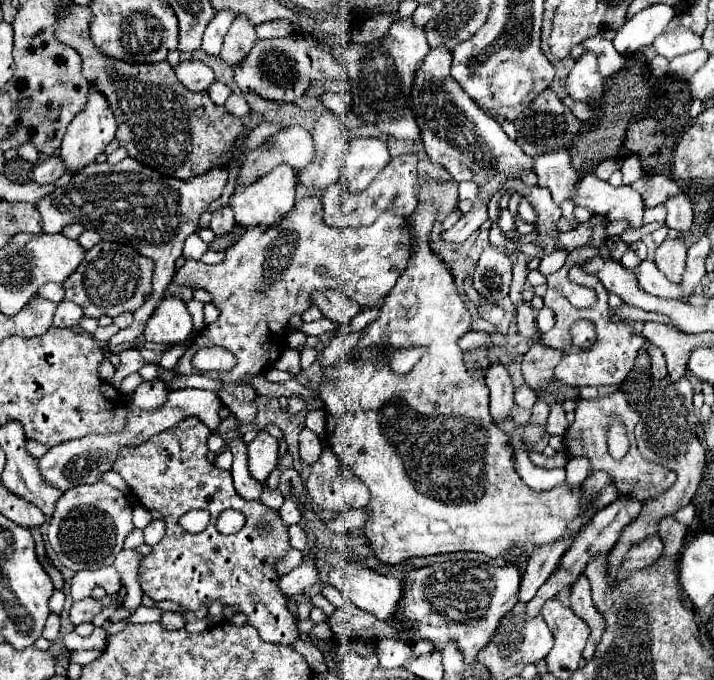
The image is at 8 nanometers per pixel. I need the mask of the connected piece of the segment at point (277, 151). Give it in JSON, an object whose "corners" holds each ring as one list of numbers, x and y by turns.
{"corners":[[301,126,281,128,277,134,269,136,259,148,251,150,241,158,237,184,249,186,279,164,303,168,303,164,311,160,311,152,313,152,311,132,307,132]]}

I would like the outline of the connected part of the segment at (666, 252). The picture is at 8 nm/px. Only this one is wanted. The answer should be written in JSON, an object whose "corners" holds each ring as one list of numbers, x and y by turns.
{"corners":[[679,238,665,240,655,252,657,268,675,284,681,282,685,272,685,258,687,258,687,244]]}

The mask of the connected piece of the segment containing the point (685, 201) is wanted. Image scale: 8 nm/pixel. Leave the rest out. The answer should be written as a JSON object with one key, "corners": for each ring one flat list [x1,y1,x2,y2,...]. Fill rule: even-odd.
{"corners":[[677,194,675,198,669,198,665,202,667,208,667,220,665,224,669,228,675,228,681,234,691,232,693,226,693,210,691,210,691,202,685,194]]}

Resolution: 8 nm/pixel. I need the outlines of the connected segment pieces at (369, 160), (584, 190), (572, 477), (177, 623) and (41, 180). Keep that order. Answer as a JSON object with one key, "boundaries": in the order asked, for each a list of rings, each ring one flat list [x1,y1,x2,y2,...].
{"boundaries":[[[355,138,349,142,349,148,345,152,343,160,343,170,341,170,341,182,345,184,345,194,359,194,363,192,373,178,383,170,389,162,389,148,383,140,379,138]],[[587,174,579,180,579,192,573,204,591,208,595,214,609,220,627,220,635,230,643,226,643,200,639,192,631,186,613,188,595,174]],[[571,458,565,470,569,484,581,484,589,476,589,458]],[[165,612,163,618,161,618,161,624,167,628,167,630,179,630,185,626,185,618,177,612]],[[51,156,49,160,39,162,39,164,33,168,31,178,33,178,33,182,37,182,37,184,53,184,61,174,63,174,63,160]]]}

